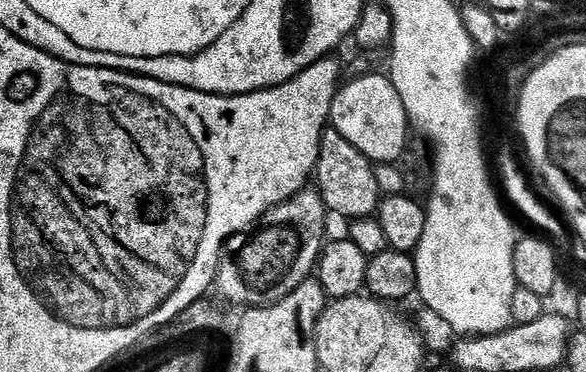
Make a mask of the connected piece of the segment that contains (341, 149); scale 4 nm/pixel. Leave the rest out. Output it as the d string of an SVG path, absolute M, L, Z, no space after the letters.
M329 128L322 134L315 184L326 211L353 222L372 217L379 210L381 203L375 171L374 163L340 136L337 130Z

